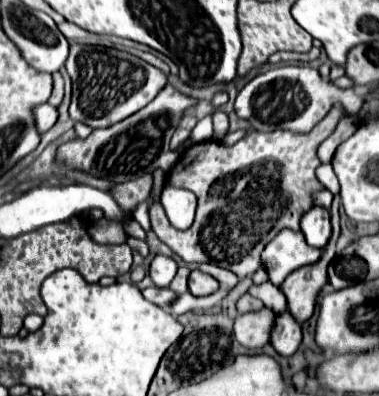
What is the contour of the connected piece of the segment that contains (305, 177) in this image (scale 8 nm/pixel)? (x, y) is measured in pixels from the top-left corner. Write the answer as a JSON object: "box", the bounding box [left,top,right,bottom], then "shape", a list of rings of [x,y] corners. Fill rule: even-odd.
{"box":[150,107,344,279],"shape":[[[332,107],[328,115],[310,131],[310,135],[296,135],[294,131],[288,131],[288,129],[276,129],[270,133],[252,131],[232,147],[224,147],[222,143],[212,143],[212,141],[204,141],[200,145],[190,147],[186,155],[180,157],[178,165],[172,169],[170,183],[176,187],[186,187],[198,197],[196,219],[190,229],[178,231],[166,219],[162,205],[154,203],[150,207],[152,231],[188,265],[212,263],[212,265],[230,269],[240,279],[252,277],[262,267],[260,255],[264,247],[278,235],[278,231],[282,229],[300,231],[300,219],[312,207],[312,193],[322,189],[322,185],[318,183],[314,175],[316,167],[320,165],[320,159],[316,157],[316,149],[334,131],[342,115],[344,115],[342,107]]]}

